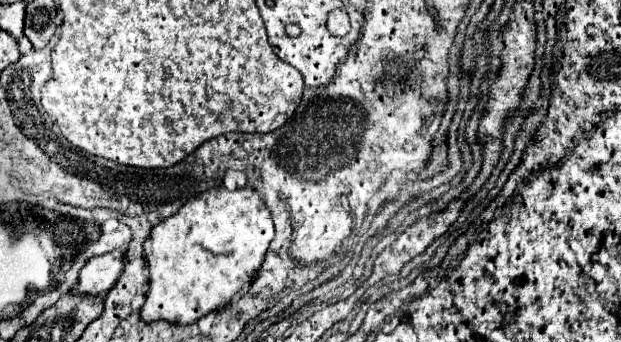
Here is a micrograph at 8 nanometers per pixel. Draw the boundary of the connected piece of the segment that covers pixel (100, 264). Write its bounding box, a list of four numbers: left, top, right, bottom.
[74,250,126,296]

